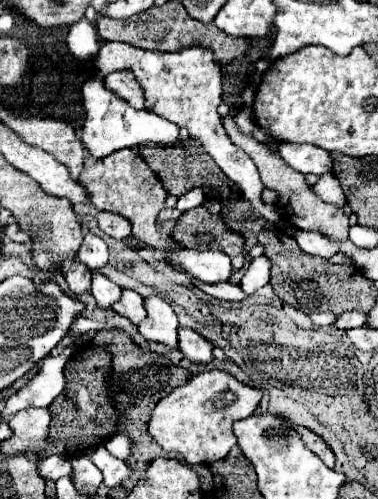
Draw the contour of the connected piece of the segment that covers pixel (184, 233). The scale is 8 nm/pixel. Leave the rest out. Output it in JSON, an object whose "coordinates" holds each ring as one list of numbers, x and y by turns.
{"coordinates":[[204,207,182,213,174,239,186,249,218,249,232,259,234,271,244,263,244,237,226,227,220,215,208,213]]}

